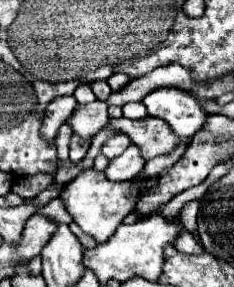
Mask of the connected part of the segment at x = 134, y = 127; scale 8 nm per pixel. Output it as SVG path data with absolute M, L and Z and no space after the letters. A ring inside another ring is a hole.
M153 116L141 120L119 118L119 120L109 120L109 126L125 132L131 138L131 142L141 148L145 160L151 160L153 156L169 154L181 146L181 136L177 136L169 128L169 124L161 118L153 118Z

